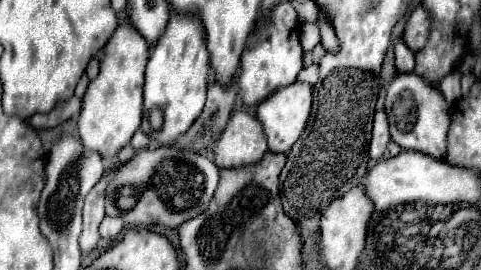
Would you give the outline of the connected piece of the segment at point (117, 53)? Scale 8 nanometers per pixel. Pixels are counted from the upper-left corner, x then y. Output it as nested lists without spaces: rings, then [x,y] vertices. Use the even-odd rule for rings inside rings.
[[[119,21],[115,33],[103,47],[99,75],[89,83],[83,95],[77,129],[85,149],[93,149],[99,155],[113,157],[121,147],[125,147],[131,141],[133,133],[141,125],[143,115],[141,81],[147,59],[149,59],[149,43],[141,37],[141,33],[137,33],[137,29],[129,21]]]

